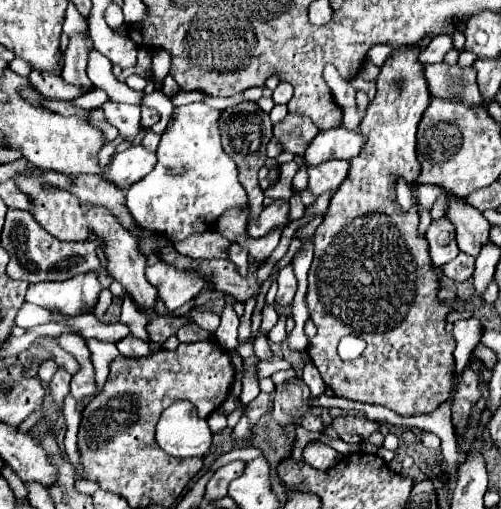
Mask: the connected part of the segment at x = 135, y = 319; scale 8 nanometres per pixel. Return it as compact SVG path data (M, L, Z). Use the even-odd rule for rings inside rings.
M125 296L123 298L123 312L121 312L121 322L127 324L131 328L131 336L135 338L141 338L141 340L149 340L147 338L147 330L145 330L145 324L147 324L147 316L141 314L135 306L135 302Z

